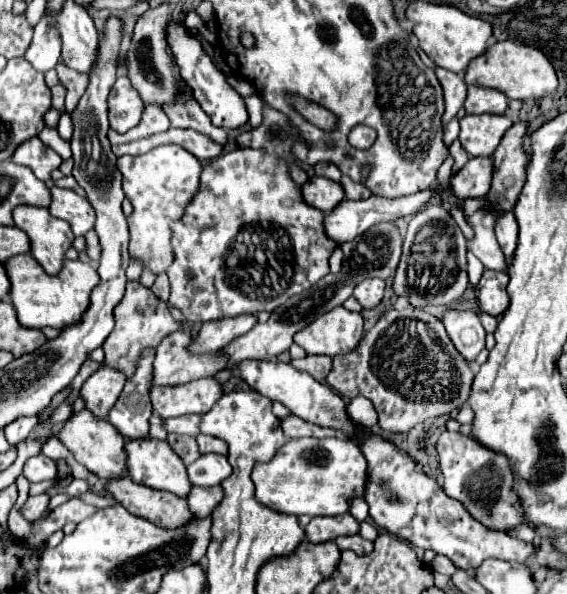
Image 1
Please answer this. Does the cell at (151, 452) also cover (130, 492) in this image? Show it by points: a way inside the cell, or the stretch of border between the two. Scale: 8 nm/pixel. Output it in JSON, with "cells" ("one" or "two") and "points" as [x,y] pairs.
{"cells":"two","points":[[127,474],[130,476],[130,479],[132,479],[134,483],[138,483],[139,486],[149,487],[149,490],[167,491],[171,494],[187,498]]}

